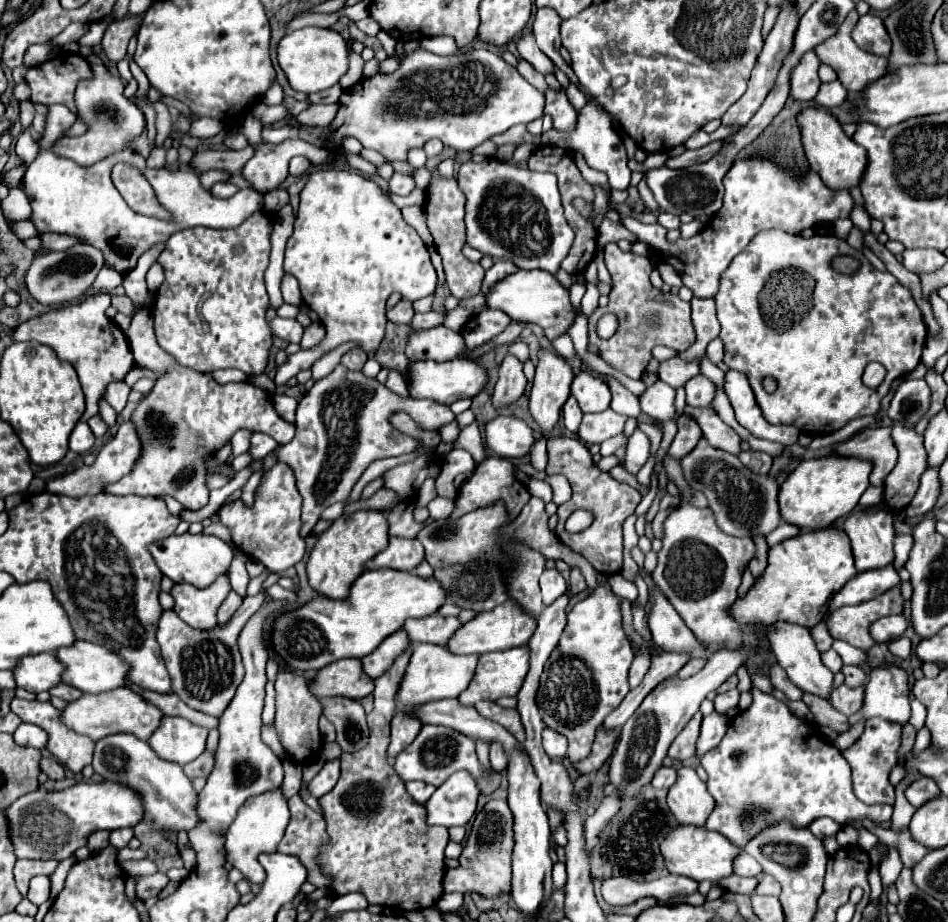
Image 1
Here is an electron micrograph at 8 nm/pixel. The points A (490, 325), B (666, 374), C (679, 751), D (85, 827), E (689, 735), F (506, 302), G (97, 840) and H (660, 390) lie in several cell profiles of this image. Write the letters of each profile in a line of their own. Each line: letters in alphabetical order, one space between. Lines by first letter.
A
B
C E
D
F
G
H

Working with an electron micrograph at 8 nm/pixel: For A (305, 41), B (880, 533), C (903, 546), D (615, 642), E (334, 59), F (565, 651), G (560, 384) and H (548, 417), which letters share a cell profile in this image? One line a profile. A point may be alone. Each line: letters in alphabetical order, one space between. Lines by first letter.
A E
B
C
D F
G H

